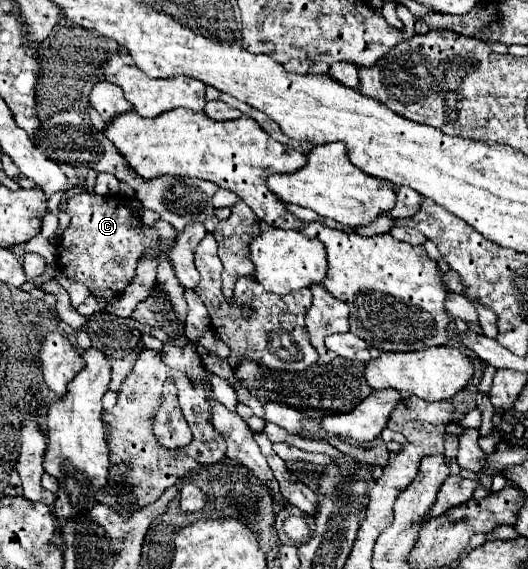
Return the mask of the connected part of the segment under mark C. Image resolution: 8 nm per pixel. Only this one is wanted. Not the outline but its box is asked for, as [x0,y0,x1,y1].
[57,193,157,297]

